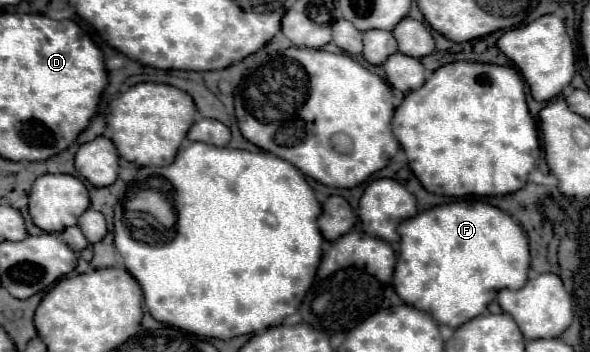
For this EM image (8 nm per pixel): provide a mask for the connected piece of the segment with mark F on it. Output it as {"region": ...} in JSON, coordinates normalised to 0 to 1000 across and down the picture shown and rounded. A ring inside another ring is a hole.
{"region":[[[805,565],[751,577],[685,625],[673,656],[680,668],[680,707],[666,776],[666,815],[690,866],[727,889],[744,923],[778,929],[788,912],[822,889],[839,827],[883,821],[883,810],[893,798],[900,741],[893,673],[863,605],[836,582]]]}

